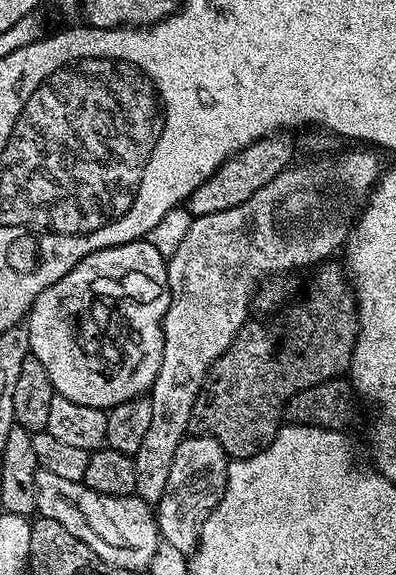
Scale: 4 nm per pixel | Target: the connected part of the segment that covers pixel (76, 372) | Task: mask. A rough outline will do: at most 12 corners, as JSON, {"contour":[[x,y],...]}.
{"contour":[[95,251],[34,301],[53,392],[107,409],[162,365],[168,264]]}

